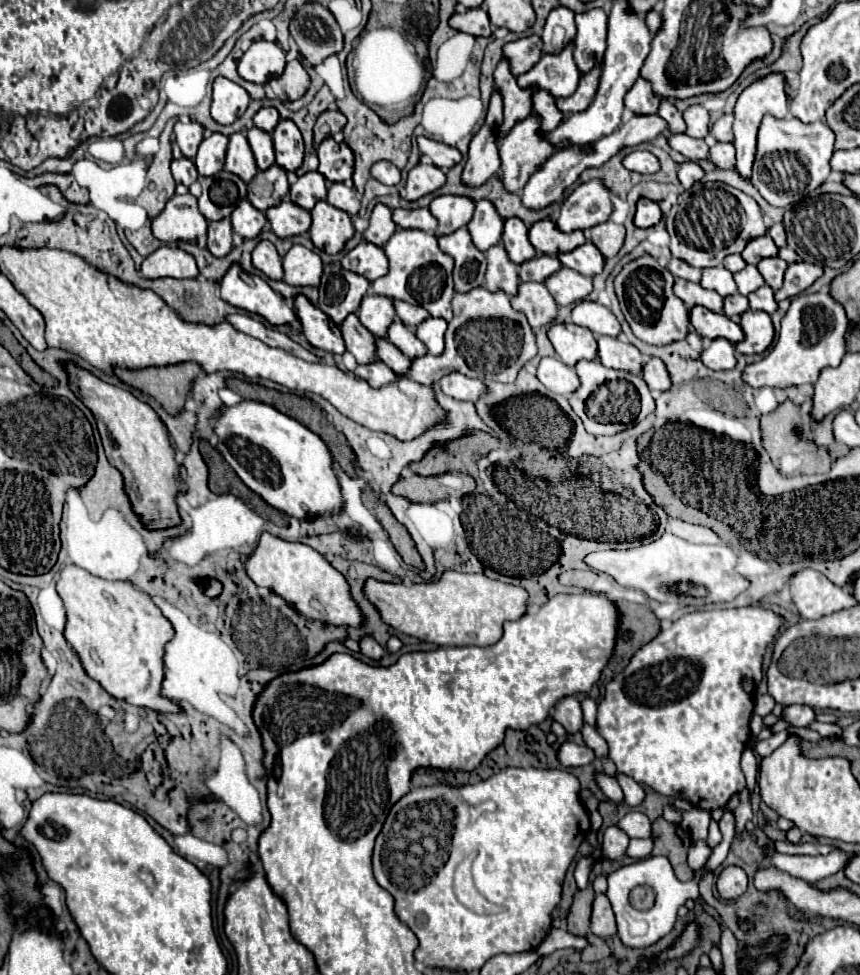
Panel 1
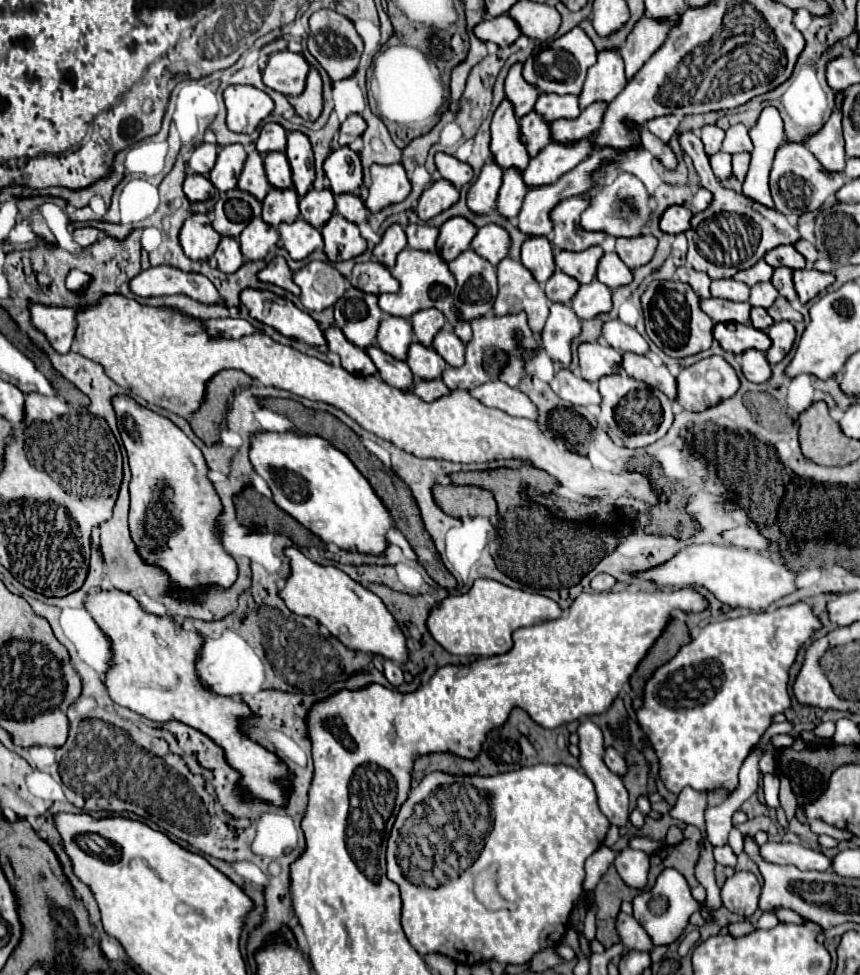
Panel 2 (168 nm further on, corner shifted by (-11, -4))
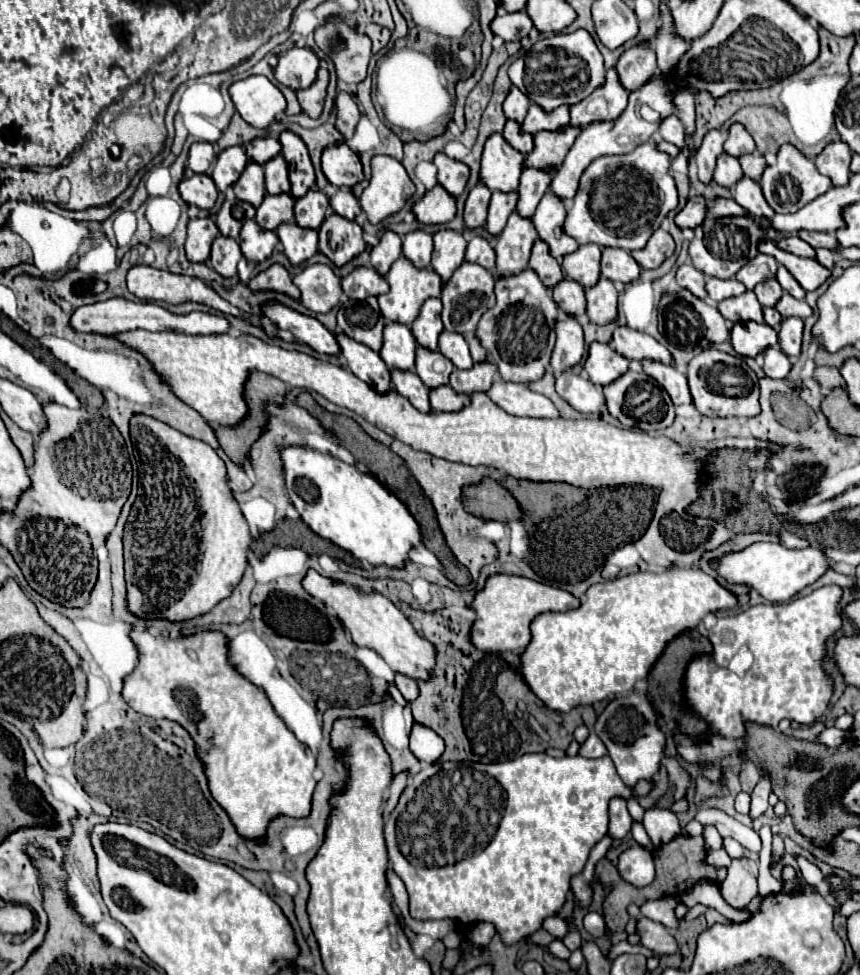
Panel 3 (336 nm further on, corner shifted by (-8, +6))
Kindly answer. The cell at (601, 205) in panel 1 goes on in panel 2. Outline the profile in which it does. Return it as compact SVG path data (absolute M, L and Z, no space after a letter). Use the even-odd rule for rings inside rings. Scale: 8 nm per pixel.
M574 196L558 202L558 206L554 206L554 210L550 212L550 220L554 224L552 246L558 252L582 252L590 246L604 242L606 236L602 232L584 232L578 228L578 218L586 210L586 206L588 198Z

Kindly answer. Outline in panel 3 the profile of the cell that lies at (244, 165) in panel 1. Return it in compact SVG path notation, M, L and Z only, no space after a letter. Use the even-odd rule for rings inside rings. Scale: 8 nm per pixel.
M247 162L243 174L233 184L233 190L239 196L239 200L247 200L247 202L251 202L257 208L261 204L263 196L265 196L263 166L255 164L255 162Z

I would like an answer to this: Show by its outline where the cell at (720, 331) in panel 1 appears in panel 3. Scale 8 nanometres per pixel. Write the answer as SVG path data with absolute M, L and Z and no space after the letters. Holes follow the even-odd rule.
M735 322L729 336L735 352L741 356L757 356L767 346L777 344L777 332L757 322Z

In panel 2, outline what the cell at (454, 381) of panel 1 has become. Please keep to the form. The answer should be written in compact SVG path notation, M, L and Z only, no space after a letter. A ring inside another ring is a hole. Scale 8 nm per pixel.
M486 382L474 390L470 390L474 398L478 398L482 404L488 408L498 408L510 416L520 416L520 418L538 418L538 408L532 404L532 400L520 392L518 388L506 386L504 382Z

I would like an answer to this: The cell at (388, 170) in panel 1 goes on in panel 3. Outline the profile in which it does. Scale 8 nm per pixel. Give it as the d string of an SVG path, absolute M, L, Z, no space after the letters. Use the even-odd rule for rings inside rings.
M391 156L371 158L371 180L363 190L359 202L371 224L381 222L389 214L403 208L413 196L415 186L409 180L403 164Z

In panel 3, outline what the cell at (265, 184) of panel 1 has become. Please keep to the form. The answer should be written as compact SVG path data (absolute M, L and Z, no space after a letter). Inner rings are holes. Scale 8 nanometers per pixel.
M265 194L263 204L257 208L255 222L271 230L283 222L293 222L293 204L295 198L291 194Z

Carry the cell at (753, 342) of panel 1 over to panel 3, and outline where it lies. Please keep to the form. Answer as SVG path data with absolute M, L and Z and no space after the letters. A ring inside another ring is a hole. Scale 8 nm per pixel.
M783 318L779 330L779 346L785 356L791 360L799 356L801 350L801 334L803 334L803 320L801 318Z

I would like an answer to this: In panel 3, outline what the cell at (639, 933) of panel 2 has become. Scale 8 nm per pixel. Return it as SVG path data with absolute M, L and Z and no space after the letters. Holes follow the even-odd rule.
M645 916L637 918L637 936L641 938L641 944L655 954L673 954L677 950L675 938L667 932L667 928Z

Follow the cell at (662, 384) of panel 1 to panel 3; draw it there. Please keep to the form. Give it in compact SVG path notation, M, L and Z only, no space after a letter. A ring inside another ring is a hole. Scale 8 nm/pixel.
M707 348L689 362L687 380L689 380L689 390L691 390L691 396L693 396L693 404L705 416L755 416L755 414L761 412L759 402L757 402L757 398L759 398L757 376L741 358L719 352L717 348Z

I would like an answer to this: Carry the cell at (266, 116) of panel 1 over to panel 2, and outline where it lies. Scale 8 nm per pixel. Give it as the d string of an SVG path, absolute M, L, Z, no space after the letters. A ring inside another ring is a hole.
M264 124L260 138L256 142L256 150L260 156L270 152L284 152L286 150L286 130L280 124Z

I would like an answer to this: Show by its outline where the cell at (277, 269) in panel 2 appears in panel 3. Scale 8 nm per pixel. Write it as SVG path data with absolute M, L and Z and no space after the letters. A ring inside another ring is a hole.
M271 264L267 270L259 272L255 278L251 278L249 286L253 290L277 290L277 292L285 292L293 298L299 298L299 288L291 282L289 272L281 266L281 264Z

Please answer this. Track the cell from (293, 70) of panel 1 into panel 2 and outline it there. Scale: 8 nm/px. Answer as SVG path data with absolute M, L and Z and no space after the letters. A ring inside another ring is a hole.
M316 68L310 70L306 80L306 90L300 96L290 96L290 104L296 114L308 122L314 122L322 112L322 78Z

